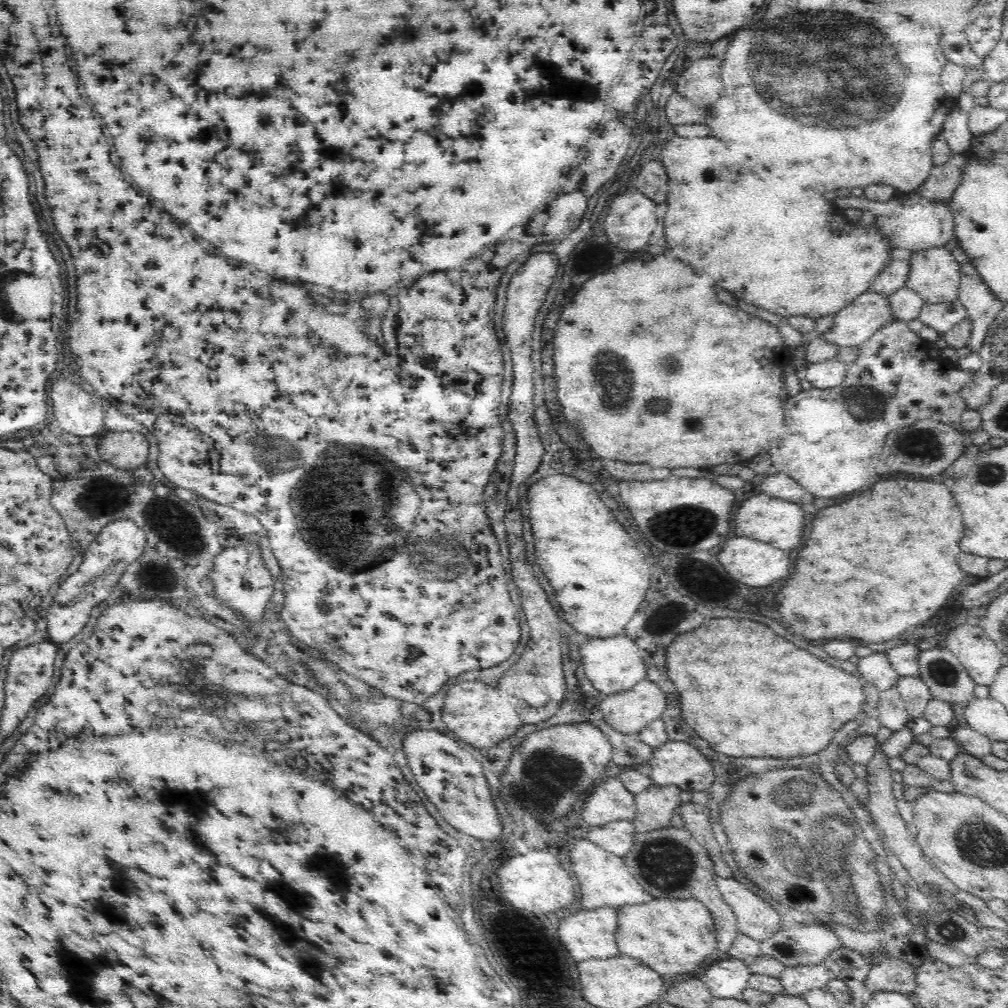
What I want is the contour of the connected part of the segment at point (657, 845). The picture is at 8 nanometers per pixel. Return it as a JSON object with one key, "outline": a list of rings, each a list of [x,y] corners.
{"outline":[[[671,826],[644,833],[635,831],[632,848],[623,859],[634,878],[650,896],[674,898],[677,889],[686,888],[688,892],[692,892],[691,898],[696,898],[708,908],[708,912],[712,914],[712,920],[714,920],[714,928],[718,934],[718,946],[722,946],[722,952],[714,948],[714,952],[704,958],[700,968],[709,968],[714,961],[717,961],[717,958],[718,960],[732,958],[729,948],[740,933],[737,928],[736,915],[733,914],[732,907],[728,906],[714,882],[716,874],[712,861],[708,858],[708,853],[696,844],[688,831]]]}

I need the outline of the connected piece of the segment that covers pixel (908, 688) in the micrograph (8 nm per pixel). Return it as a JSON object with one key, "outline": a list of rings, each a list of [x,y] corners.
{"outline":[[[902,676],[897,680],[896,688],[905,702],[910,718],[922,718],[931,699],[928,685],[919,676]]]}

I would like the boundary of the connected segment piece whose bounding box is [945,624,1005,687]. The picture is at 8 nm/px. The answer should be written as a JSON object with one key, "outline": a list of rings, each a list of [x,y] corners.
{"outline":[[[956,626],[945,640],[945,648],[966,667],[974,683],[988,687],[1005,658],[989,636],[984,634],[984,630],[978,626]]]}

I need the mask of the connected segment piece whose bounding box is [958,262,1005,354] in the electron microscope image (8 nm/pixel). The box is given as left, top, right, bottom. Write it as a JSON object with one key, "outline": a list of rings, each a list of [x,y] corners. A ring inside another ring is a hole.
{"outline":[[[960,262],[958,298],[966,307],[972,323],[966,346],[972,350],[972,354],[978,354],[984,344],[989,325],[1001,308],[1004,308],[1005,302],[991,291],[970,262]]]}

